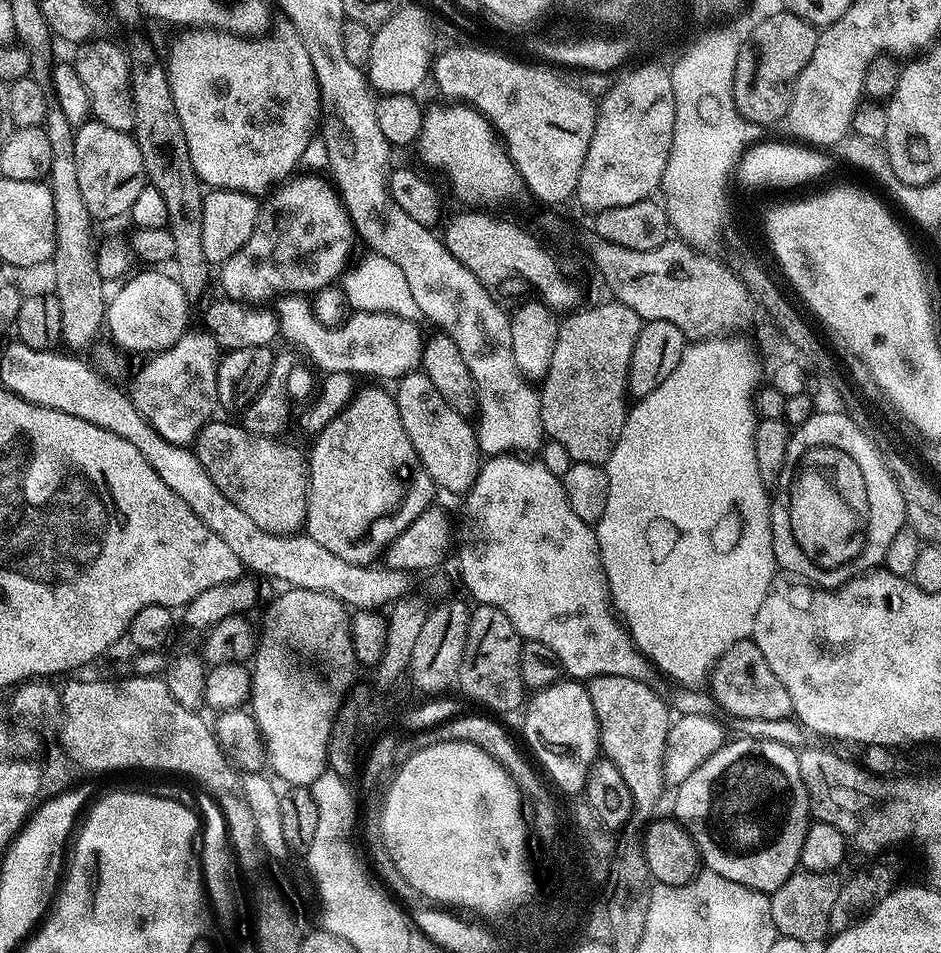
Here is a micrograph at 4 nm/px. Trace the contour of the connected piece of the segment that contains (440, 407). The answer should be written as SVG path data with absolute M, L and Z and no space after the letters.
M422 370L406 373L395 385L394 395L402 426L406 426L406 438L410 438L410 446L414 446L433 485L448 492L466 493L482 465L482 453L476 441L473 421L454 410L454 406L442 398L438 386L434 386L434 382L430 382Z

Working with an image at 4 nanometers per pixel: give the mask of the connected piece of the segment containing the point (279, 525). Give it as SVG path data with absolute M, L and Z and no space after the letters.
M213 419L205 424L194 441L194 451L198 462L210 474L214 486L222 490L246 515L262 530L273 532L279 536L296 534L305 527L304 519L308 509L308 461L305 453L294 448L283 448L277 439L271 436L255 436L241 427L239 423L227 424L224 420Z

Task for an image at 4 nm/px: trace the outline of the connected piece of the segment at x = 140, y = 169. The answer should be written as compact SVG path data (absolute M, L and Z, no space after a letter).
M90 118L85 124L75 129L73 142L79 189L93 221L116 220L119 216L127 217L132 211L134 201L138 199L138 193L146 186L142 150L136 144L134 135L122 130L114 130L114 126L106 126Z

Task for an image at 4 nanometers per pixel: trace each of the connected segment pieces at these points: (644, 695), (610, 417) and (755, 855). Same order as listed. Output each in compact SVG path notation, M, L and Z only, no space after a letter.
M606 674L587 681L586 687L598 718L603 759L618 766L618 774L622 774L622 782L630 790L632 804L655 804L659 809L664 800L664 756L673 717L668 716L663 698L648 682L634 676Z
M619 302L611 303L596 304L593 308L582 309L581 312L572 310L561 319L554 358L550 358L550 370L545 374L539 389L545 437L551 443L553 440L572 462L607 465L626 426L630 411L630 373L642 321L638 314L634 314L634 310L630 310L630 306Z
M744 736L741 740L729 739L718 751L710 754L710 758L706 758L702 766L694 770L694 774L685 778L675 791L675 819L679 820L680 825L692 835L692 841L696 843L703 867L707 871L722 874L722 878L730 878L730 882L738 882L750 890L771 894L774 890L778 890L778 886L782 886L782 882L786 882L786 878L790 878L801 867L802 844L806 842L812 808L808 805L808 791L802 782L802 770L798 770L798 752L795 747L792 749L790 745L783 744L780 740L759 740L756 736Z

